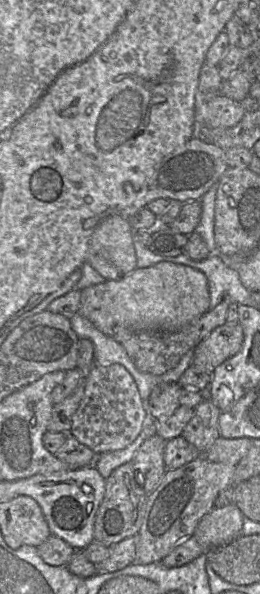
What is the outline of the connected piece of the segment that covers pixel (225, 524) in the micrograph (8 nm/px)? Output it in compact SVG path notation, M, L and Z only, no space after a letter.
M231 504L223 508L213 508L198 523L193 537L208 551L226 545L242 535L244 516L241 510Z

